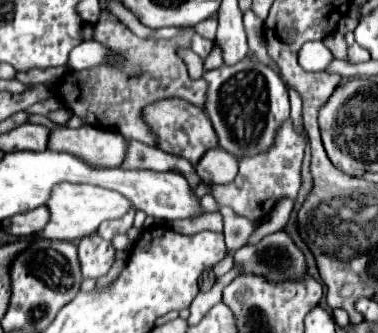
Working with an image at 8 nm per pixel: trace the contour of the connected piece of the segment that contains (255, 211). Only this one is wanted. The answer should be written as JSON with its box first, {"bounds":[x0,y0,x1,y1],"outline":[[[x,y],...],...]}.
{"bounds":[211,120,305,222],"outline":[[[287,120],[283,124],[283,128],[279,128],[279,136],[275,138],[275,144],[269,152],[239,160],[239,172],[233,182],[223,184],[223,186],[217,186],[217,184],[211,186],[217,204],[231,206],[237,214],[241,214],[249,220],[255,220],[255,222],[263,222],[281,198],[295,200],[299,186],[301,186],[303,150],[305,150],[303,138],[299,134],[295,134],[291,120]]]}

